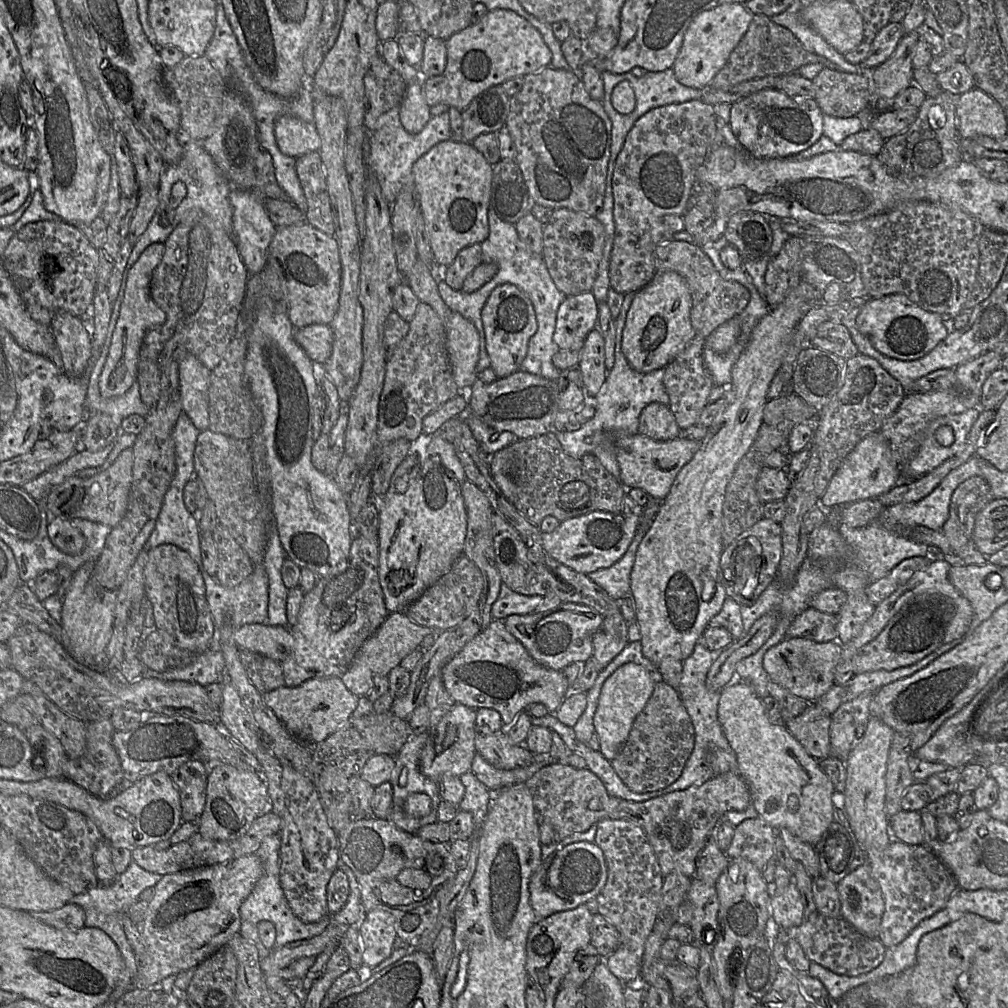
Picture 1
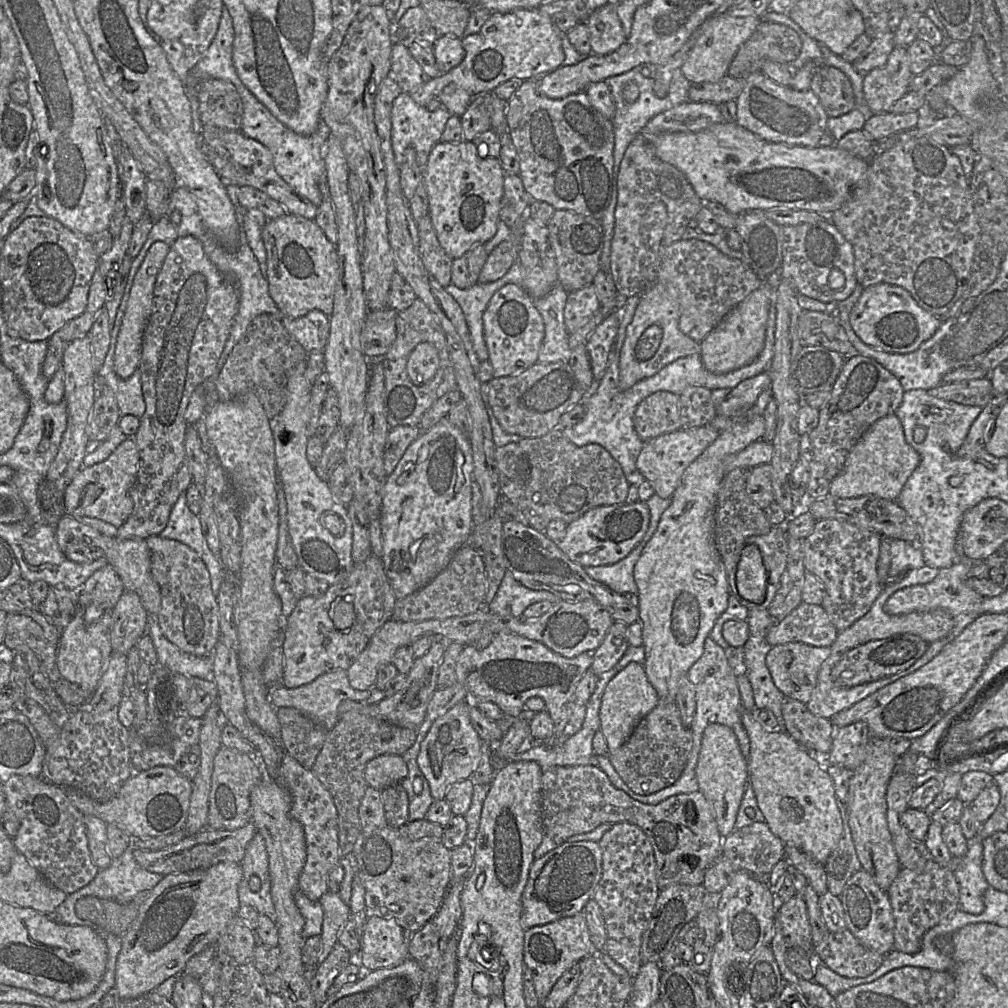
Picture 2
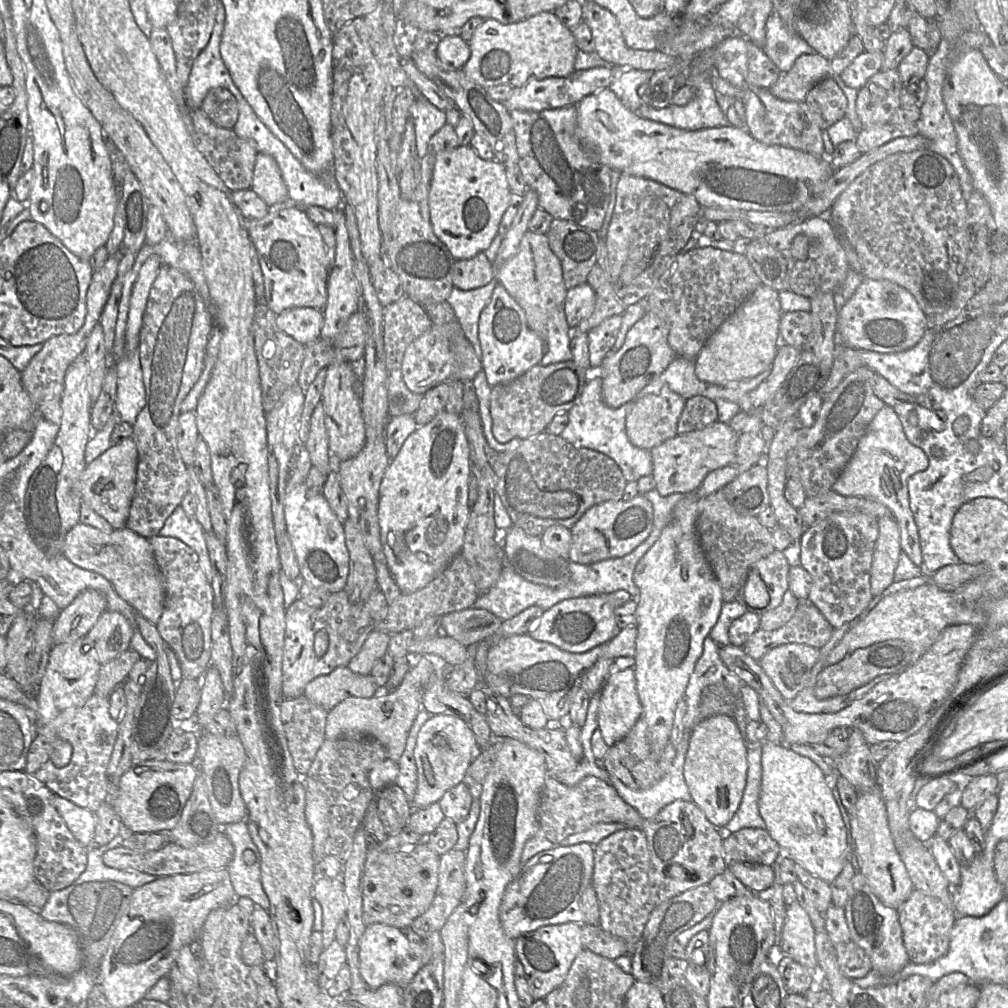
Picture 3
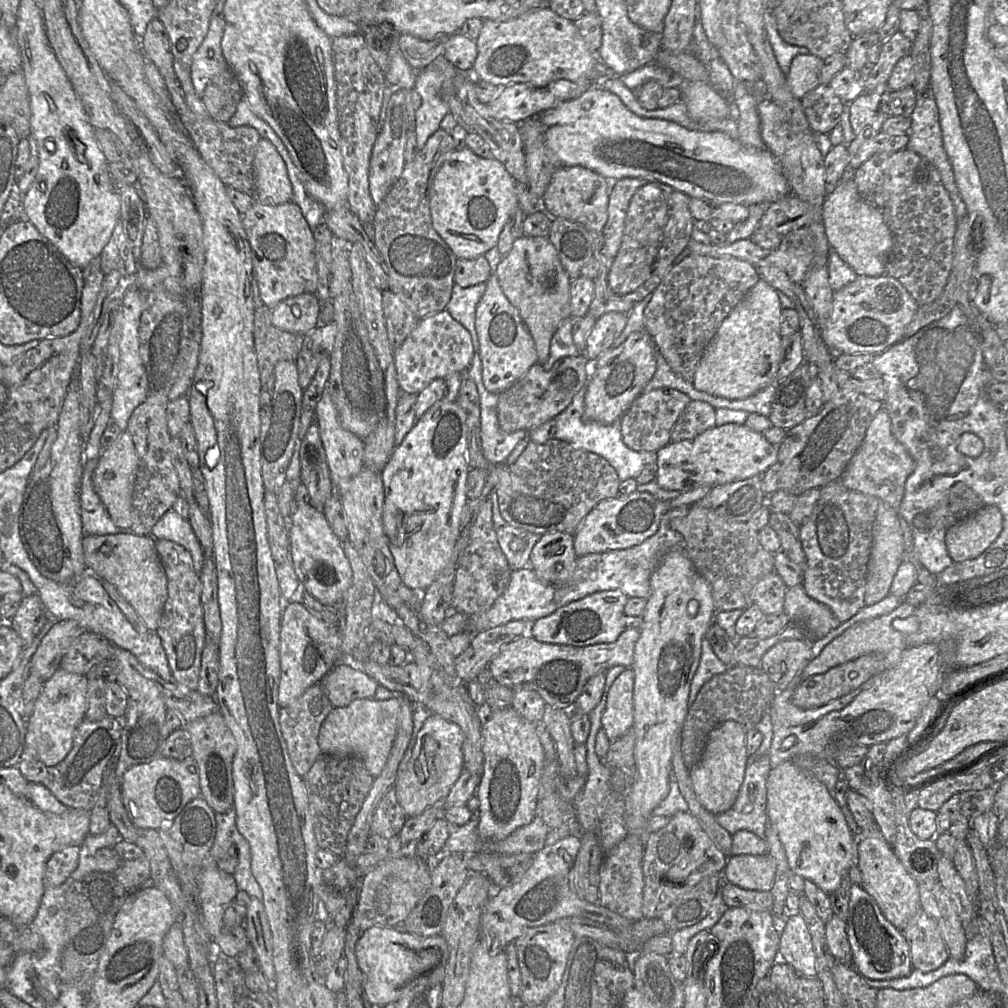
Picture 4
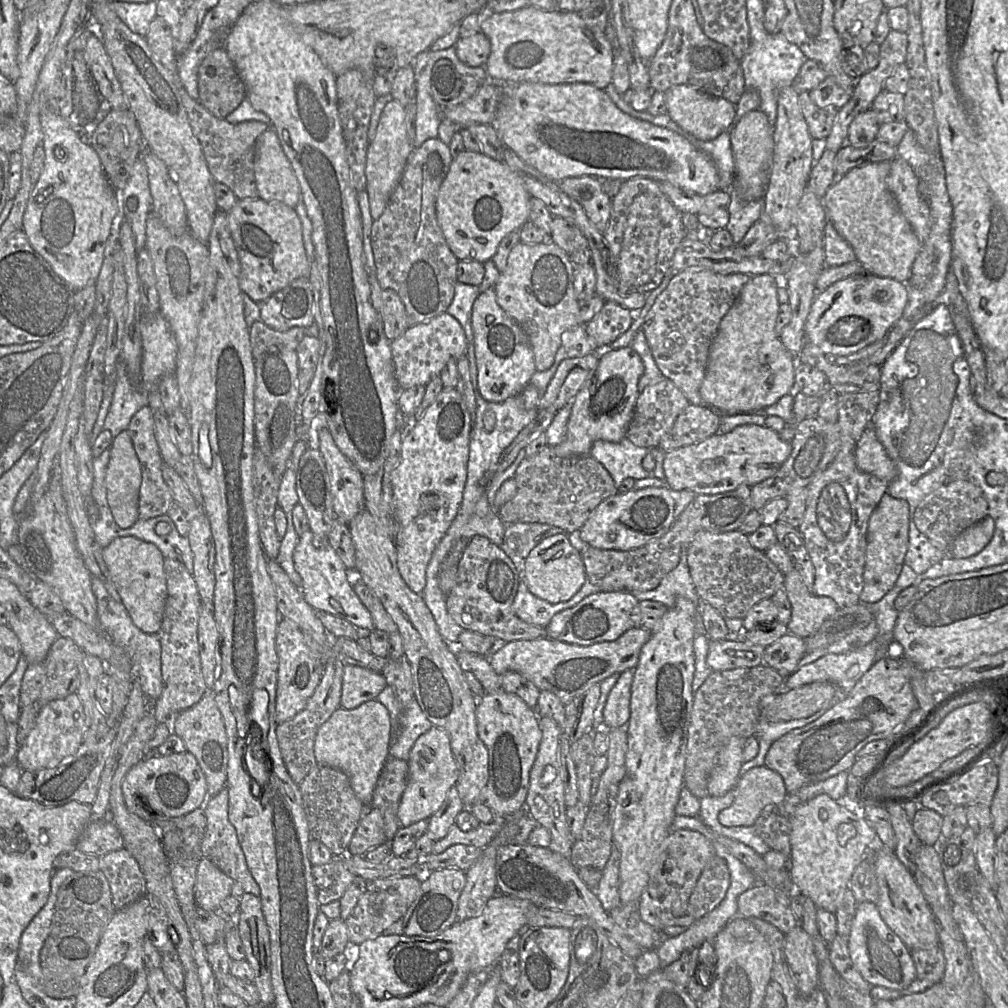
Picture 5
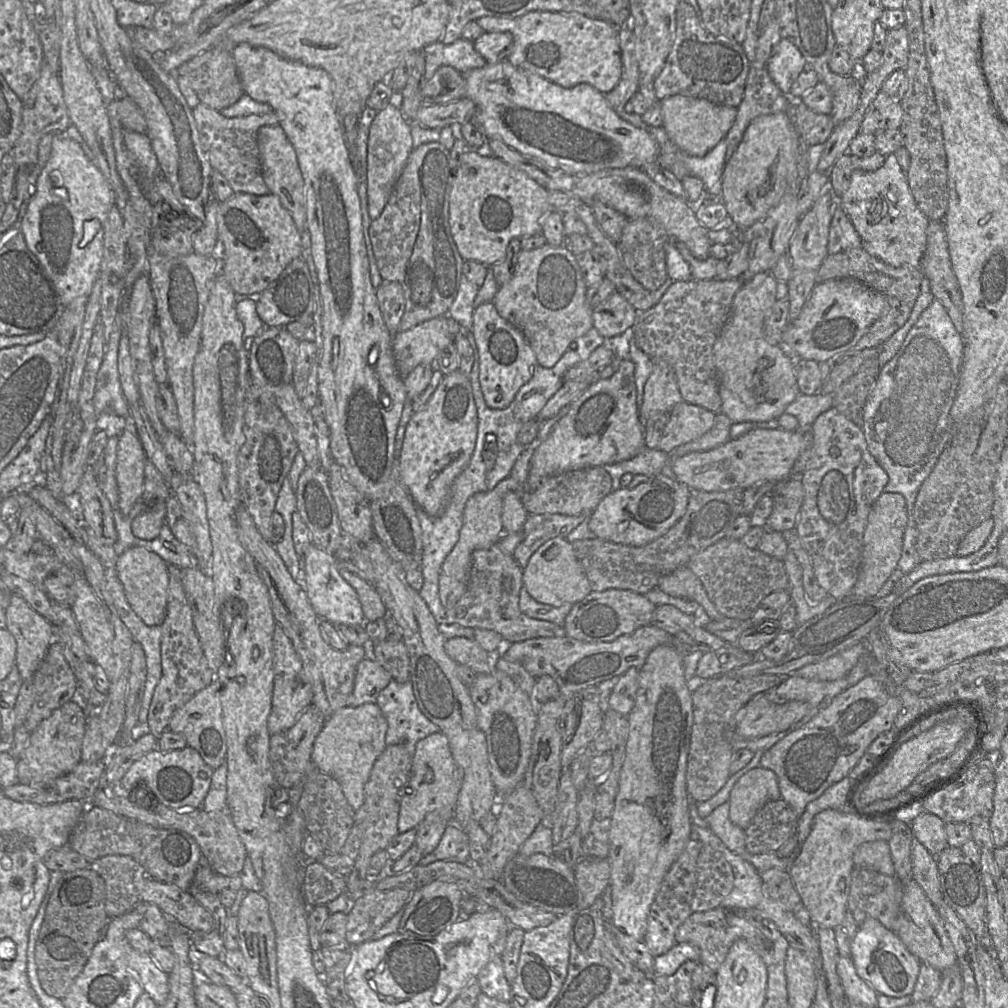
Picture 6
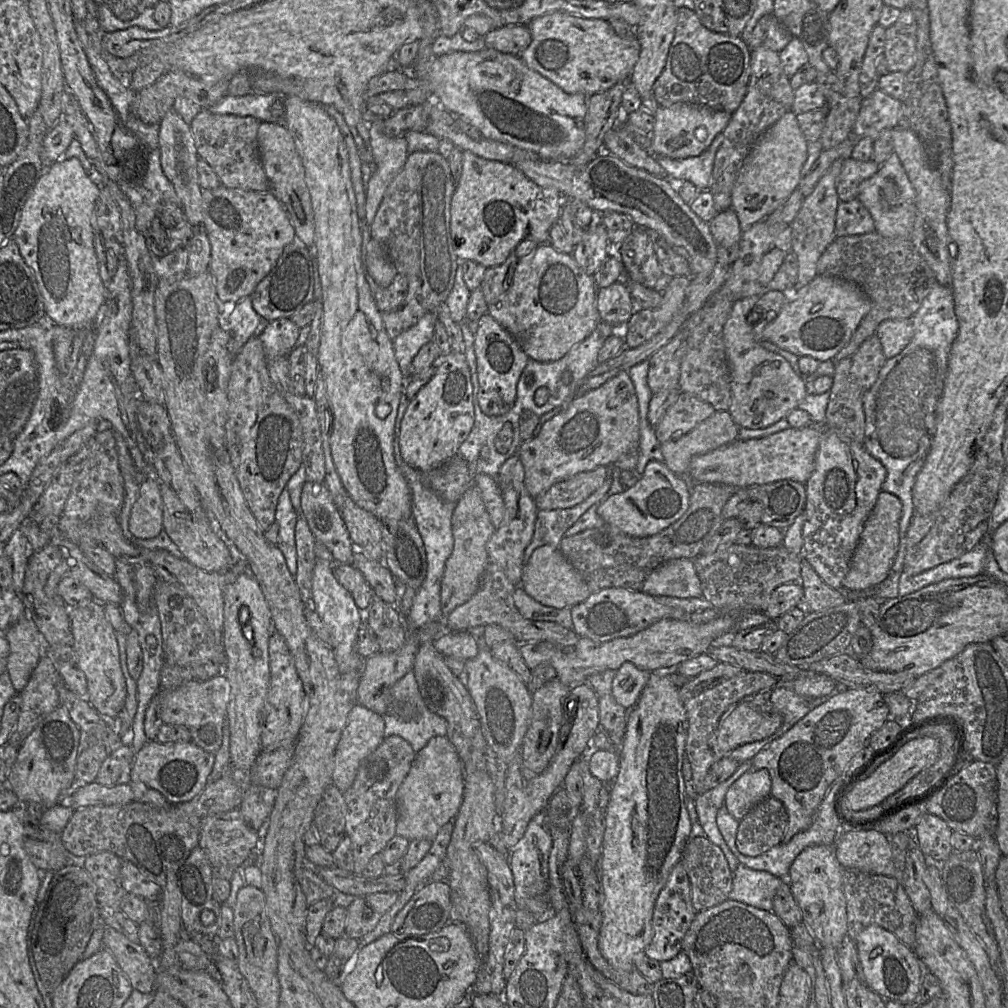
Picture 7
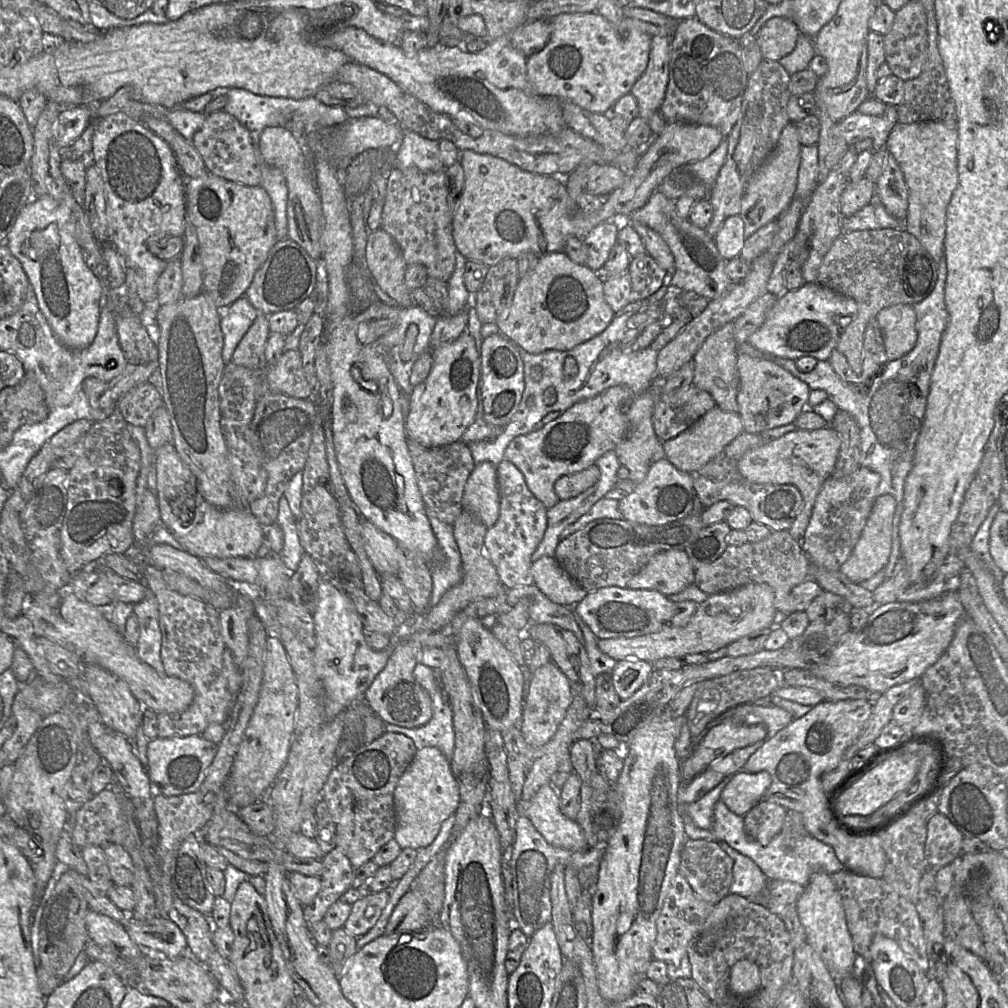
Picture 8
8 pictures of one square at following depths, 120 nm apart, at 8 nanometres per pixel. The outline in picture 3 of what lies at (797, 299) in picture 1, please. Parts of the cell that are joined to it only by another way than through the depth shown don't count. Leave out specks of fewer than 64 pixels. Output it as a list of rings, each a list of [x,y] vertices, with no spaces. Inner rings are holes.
[[[695,493],[685,494],[674,507],[671,521],[663,528],[658,540],[638,561],[633,581],[640,590],[637,599],[637,638],[634,673],[637,693],[642,705],[642,718],[647,723],[646,737],[655,759],[660,759],[670,742],[671,729],[677,703],[684,698],[695,663],[703,652],[704,639],[716,624],[721,607],[722,591],[696,531],[699,497]]]

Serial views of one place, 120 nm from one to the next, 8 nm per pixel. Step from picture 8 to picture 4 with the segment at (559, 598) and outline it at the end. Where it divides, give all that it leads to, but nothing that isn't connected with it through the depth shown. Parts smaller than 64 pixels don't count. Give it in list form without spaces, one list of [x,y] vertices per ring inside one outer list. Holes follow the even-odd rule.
[[[553,531],[543,534],[534,545],[529,566],[542,582],[560,585],[572,578],[576,569],[576,559],[574,536]]]

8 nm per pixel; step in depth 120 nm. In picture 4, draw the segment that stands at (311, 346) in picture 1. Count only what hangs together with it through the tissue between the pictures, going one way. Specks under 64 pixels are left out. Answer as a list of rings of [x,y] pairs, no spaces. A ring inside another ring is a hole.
[[[315,294],[289,297],[272,308],[272,323],[283,331],[306,335],[317,327],[321,302]]]

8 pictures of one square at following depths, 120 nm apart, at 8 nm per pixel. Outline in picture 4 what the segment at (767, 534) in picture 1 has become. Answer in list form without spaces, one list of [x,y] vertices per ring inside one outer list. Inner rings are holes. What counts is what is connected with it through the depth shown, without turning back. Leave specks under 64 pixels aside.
[[[776,571],[762,577],[750,594],[751,604],[755,604],[765,615],[784,612],[787,586]]]

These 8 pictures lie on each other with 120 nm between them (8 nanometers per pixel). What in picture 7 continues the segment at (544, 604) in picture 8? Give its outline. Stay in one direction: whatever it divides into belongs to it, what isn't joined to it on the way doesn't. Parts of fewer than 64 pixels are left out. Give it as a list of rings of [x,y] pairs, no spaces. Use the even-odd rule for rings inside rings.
[[[522,587],[514,591],[514,603],[518,611],[527,619],[536,621],[556,622],[573,631],[571,608],[557,609],[544,606],[529,596]]]

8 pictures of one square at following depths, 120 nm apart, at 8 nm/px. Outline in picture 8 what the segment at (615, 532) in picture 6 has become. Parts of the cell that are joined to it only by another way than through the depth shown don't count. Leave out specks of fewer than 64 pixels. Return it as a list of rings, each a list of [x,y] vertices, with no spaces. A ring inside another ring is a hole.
[[[666,458],[653,462],[645,479],[618,502],[624,520],[651,526],[665,525],[691,513],[694,485],[691,475],[678,470]]]

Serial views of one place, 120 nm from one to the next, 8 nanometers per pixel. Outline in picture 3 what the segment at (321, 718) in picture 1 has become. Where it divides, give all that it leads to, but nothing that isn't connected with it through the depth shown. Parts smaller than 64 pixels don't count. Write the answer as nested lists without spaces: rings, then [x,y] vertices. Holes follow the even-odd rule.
[[[339,666],[331,673],[311,680],[302,695],[329,712],[350,696],[373,697],[377,687],[370,674],[357,674],[348,666]]]

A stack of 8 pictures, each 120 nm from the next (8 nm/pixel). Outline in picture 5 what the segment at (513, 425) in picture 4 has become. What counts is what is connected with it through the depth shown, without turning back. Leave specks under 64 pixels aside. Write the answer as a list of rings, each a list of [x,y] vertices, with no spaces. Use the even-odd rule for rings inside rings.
[[[591,352],[583,357],[563,360],[552,377],[545,392],[528,384],[519,393],[525,409],[558,411],[574,399],[584,383],[594,373],[599,353]]]

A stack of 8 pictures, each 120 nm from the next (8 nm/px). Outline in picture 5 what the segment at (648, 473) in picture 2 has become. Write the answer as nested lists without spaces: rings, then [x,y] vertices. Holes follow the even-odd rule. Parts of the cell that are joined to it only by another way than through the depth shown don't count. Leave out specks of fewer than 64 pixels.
[[[743,424],[726,434],[719,432],[705,440],[665,453],[665,481],[676,491],[714,495],[733,491],[740,485],[750,487],[773,476],[789,457],[791,442],[782,440],[778,432],[757,424]]]

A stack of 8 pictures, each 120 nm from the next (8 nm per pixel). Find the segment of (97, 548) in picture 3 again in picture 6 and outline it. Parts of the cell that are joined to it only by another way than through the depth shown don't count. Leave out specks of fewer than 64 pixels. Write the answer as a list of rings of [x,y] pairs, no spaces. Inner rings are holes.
[[[131,547],[115,559],[115,568],[126,599],[136,615],[148,626],[161,625],[165,618],[169,586],[169,564],[143,547]]]

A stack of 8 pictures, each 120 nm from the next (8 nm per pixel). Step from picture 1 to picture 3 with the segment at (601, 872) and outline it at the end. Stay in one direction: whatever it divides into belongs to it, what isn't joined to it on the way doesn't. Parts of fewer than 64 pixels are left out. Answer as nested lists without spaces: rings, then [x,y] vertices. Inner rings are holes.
[[[587,842],[556,845],[535,854],[505,888],[499,907],[499,918],[505,934],[516,940],[541,926],[566,922],[583,925],[585,916],[580,908],[580,898],[591,884],[593,871],[594,846]]]

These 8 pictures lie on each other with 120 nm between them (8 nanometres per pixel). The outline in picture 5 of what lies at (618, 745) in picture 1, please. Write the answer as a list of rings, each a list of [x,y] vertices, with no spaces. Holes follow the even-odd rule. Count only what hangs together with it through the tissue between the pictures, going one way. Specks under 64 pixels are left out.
[[[634,669],[622,672],[610,690],[603,709],[606,729],[625,728],[630,717],[631,686]]]

